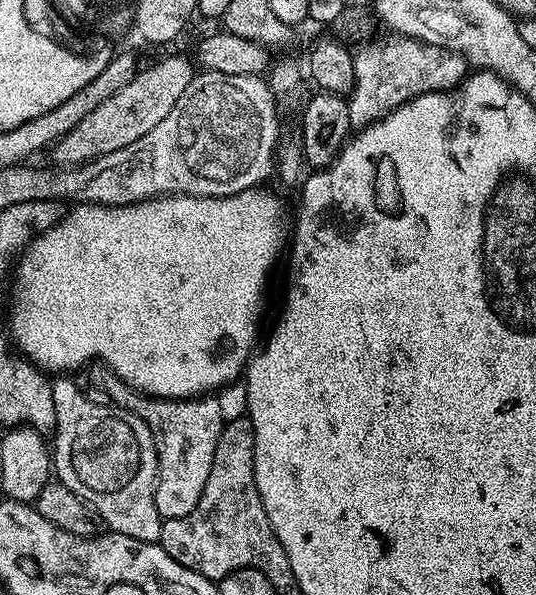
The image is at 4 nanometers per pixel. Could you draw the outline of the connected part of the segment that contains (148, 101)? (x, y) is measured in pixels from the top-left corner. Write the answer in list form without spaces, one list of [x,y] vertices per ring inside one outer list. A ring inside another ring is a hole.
[[[167,56],[156,62],[152,68],[136,71],[135,76],[113,98],[105,98],[97,110],[81,118],[77,126],[73,126],[67,134],[54,145],[54,163],[59,166],[74,166],[96,160],[98,156],[113,154],[113,150],[121,150],[129,146],[129,142],[137,142],[137,138],[149,134],[173,106],[177,106],[177,98],[185,94],[185,90],[197,75],[197,68],[183,56]]]

